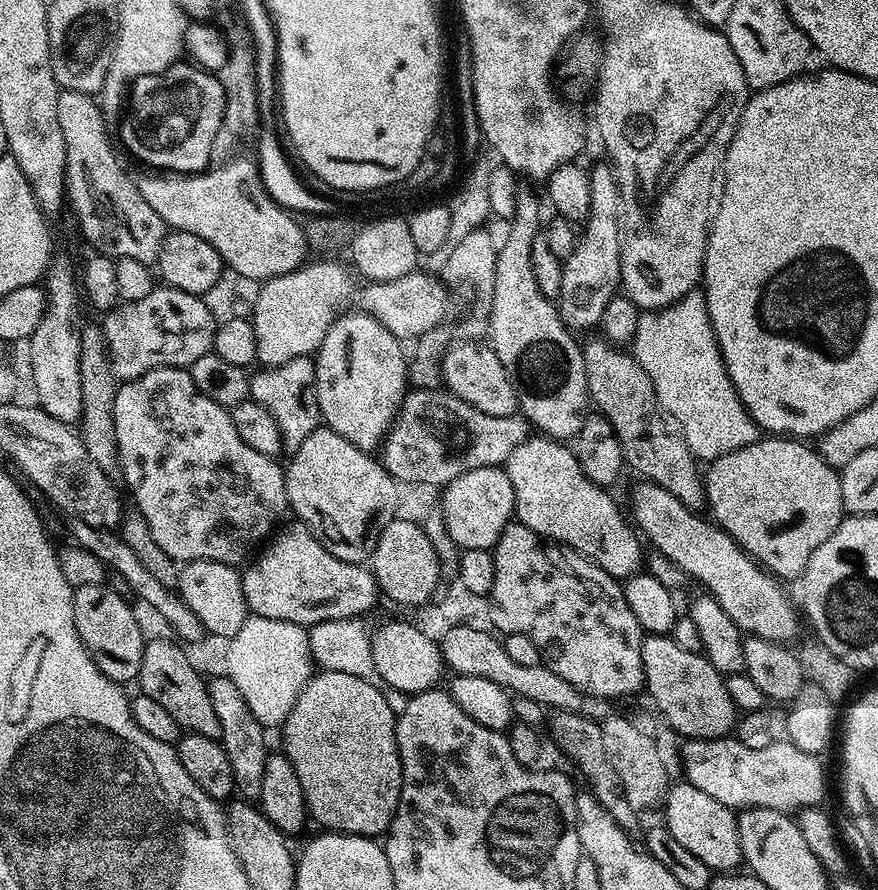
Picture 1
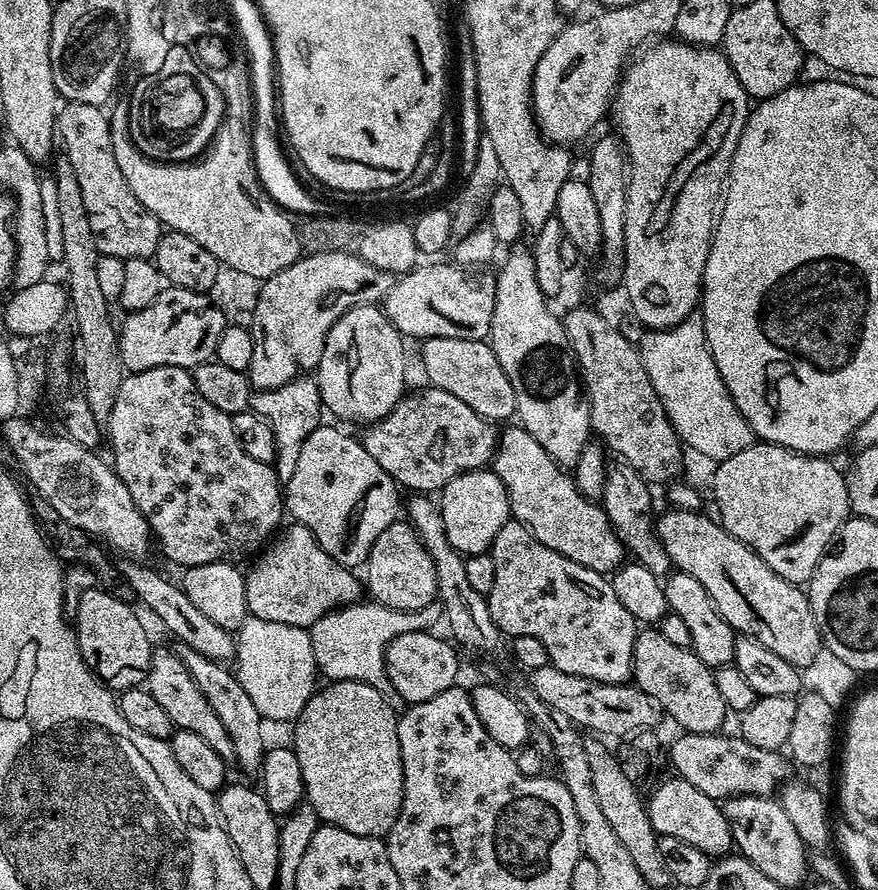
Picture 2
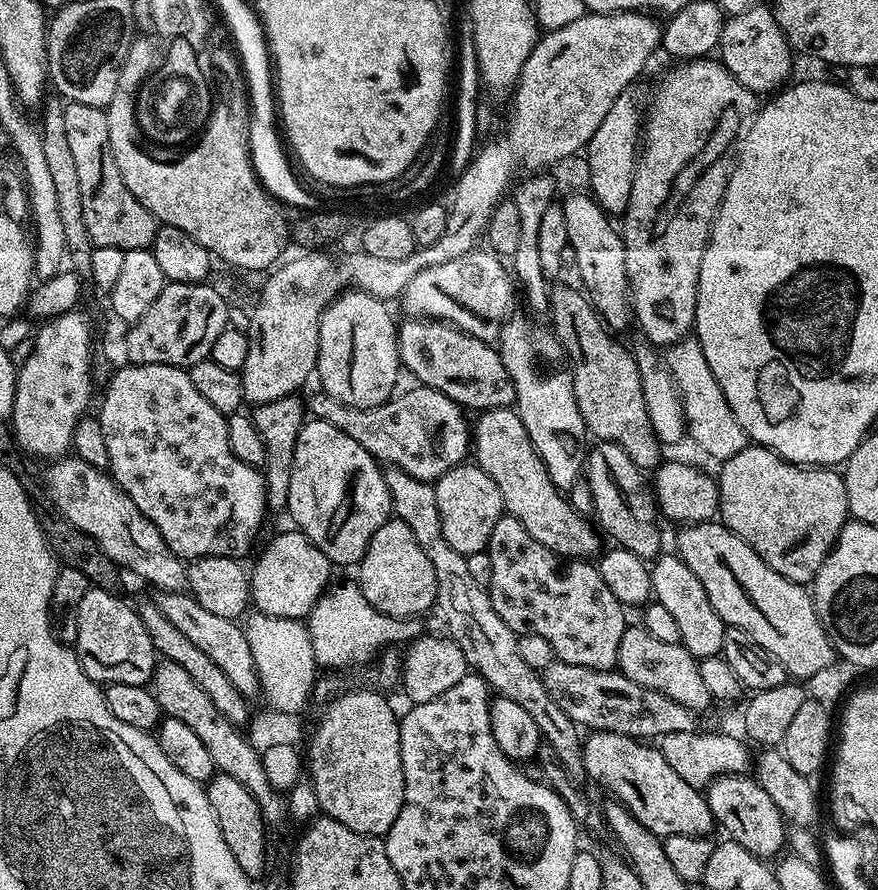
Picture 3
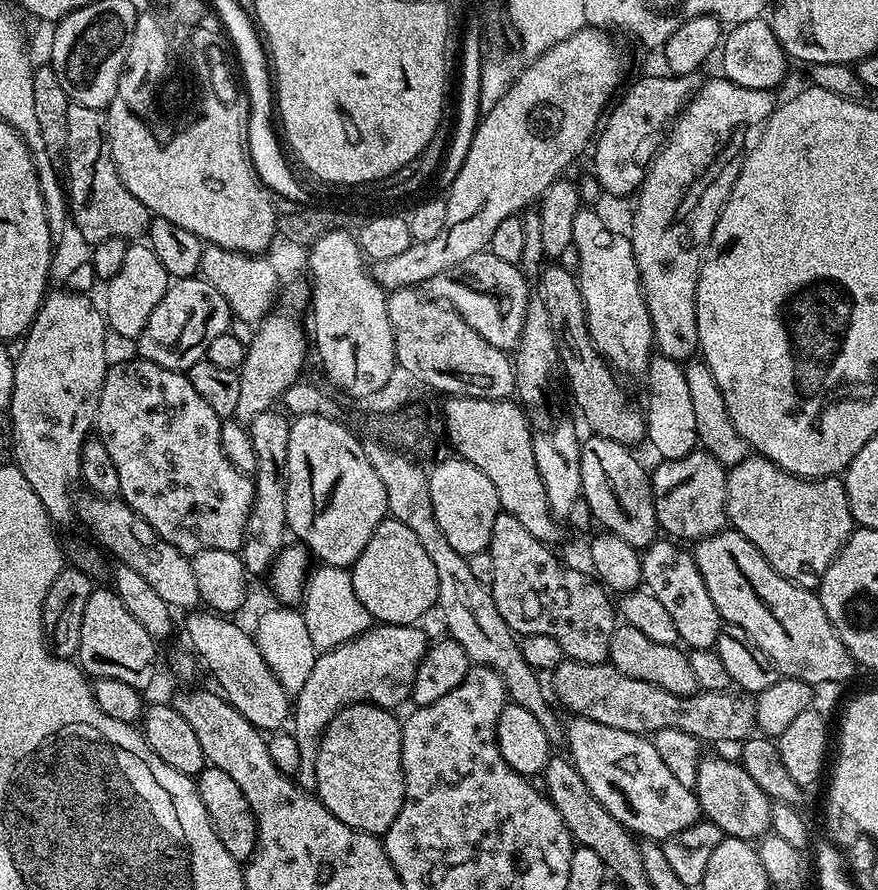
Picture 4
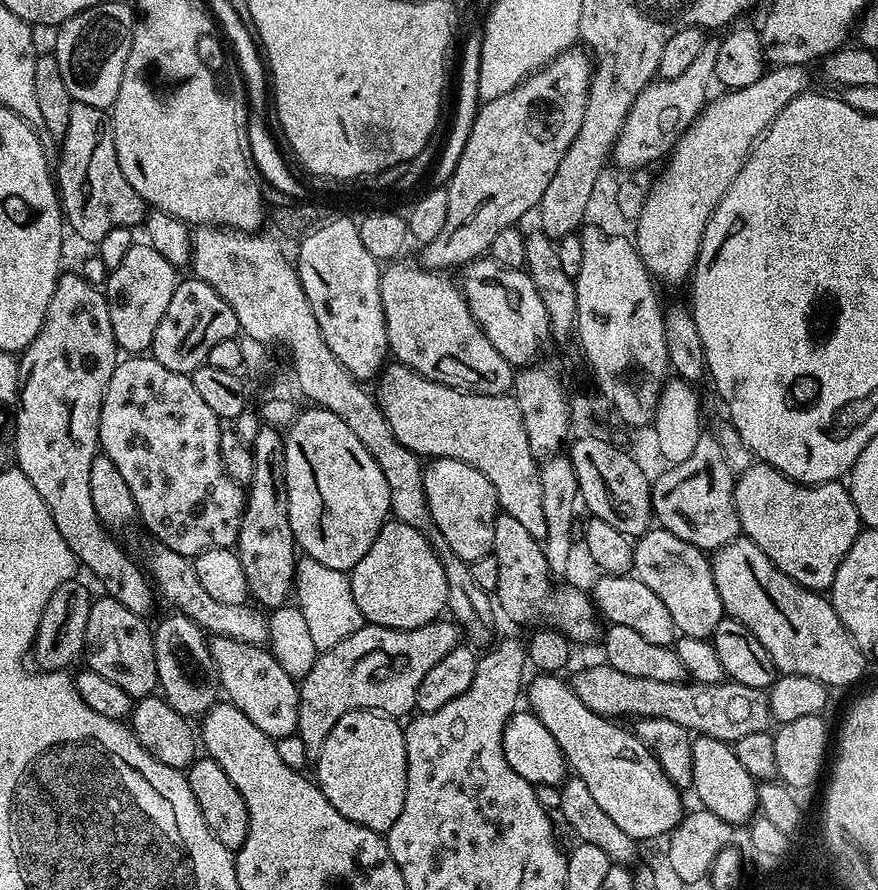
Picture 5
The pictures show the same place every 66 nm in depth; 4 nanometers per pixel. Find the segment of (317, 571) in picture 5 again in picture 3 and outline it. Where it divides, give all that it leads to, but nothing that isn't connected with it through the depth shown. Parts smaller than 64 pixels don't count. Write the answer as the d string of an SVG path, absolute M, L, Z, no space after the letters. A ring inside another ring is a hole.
M355 581L331 585L306 617L315 660L323 669L366 662L387 646L419 639L426 630L422 621L421 617L396 617L375 610Z

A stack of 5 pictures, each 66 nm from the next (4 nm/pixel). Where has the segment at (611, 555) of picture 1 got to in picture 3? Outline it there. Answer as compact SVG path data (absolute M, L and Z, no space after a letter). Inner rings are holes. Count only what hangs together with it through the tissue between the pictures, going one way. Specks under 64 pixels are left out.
M515 407L489 408L477 416L480 417L474 420L474 463L490 474L490 478L494 478L494 486L498 486L498 494L502 494L505 513L518 518L518 522L526 526L530 538L542 542L542 546L557 556L595 557L601 551L602 539L597 525L589 517L574 510L567 495L550 482L546 466L538 450L534 450L530 434L526 434L526 426L522 426L522 418Z

